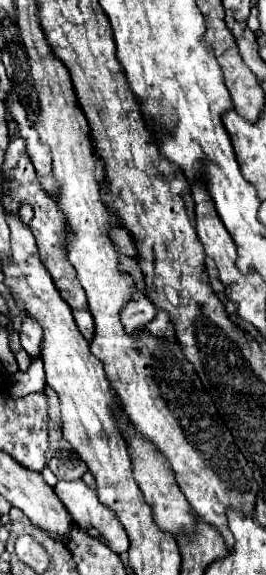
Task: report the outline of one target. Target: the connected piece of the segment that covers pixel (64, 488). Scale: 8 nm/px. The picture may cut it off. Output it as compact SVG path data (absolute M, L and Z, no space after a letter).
M79 479L79 481L59 481L55 493L67 507L73 523L85 529L87 535L101 539L117 555L129 549L129 539L125 535L125 529L113 515L113 511L109 511L99 503L97 491L89 489Z

